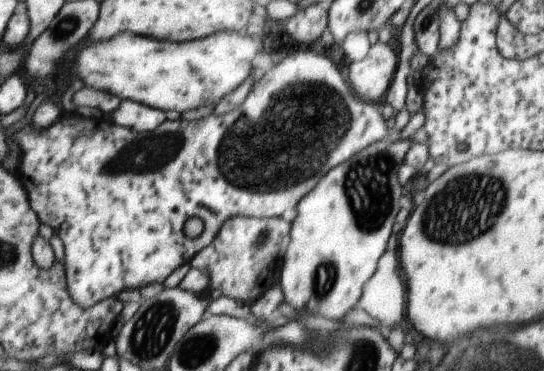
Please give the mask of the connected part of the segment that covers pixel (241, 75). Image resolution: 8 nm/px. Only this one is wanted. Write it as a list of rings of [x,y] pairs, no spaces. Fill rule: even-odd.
[[[216,32],[203,37],[203,40],[197,39],[187,42],[159,42],[125,34],[119,36],[119,40],[107,40],[107,44],[99,44],[99,48],[91,48],[88,41],[80,43],[83,48],[77,54],[69,54],[68,58],[73,56],[73,62],[77,60],[77,72],[69,72],[71,76],[81,76],[85,84],[107,90],[111,94],[117,94],[119,98],[131,98],[131,100],[143,100],[143,104],[151,104],[153,108],[163,108],[163,112],[175,110],[175,112],[185,112],[193,110],[199,106],[216,105],[223,96],[233,92],[239,84],[245,82],[253,70],[253,58],[263,50],[262,37],[253,38],[245,32]]]

